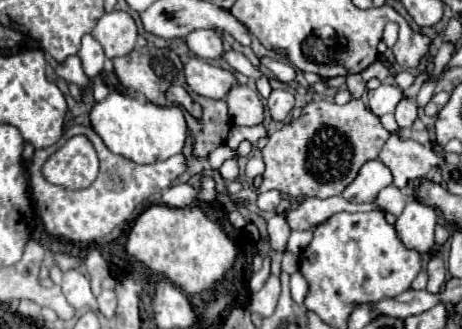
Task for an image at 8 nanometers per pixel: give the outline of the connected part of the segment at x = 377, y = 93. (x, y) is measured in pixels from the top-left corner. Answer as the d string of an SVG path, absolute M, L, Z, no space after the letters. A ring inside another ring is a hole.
M381 85L375 91L369 91L369 109L383 117L385 113L393 113L397 103L403 99L403 91L395 85Z

